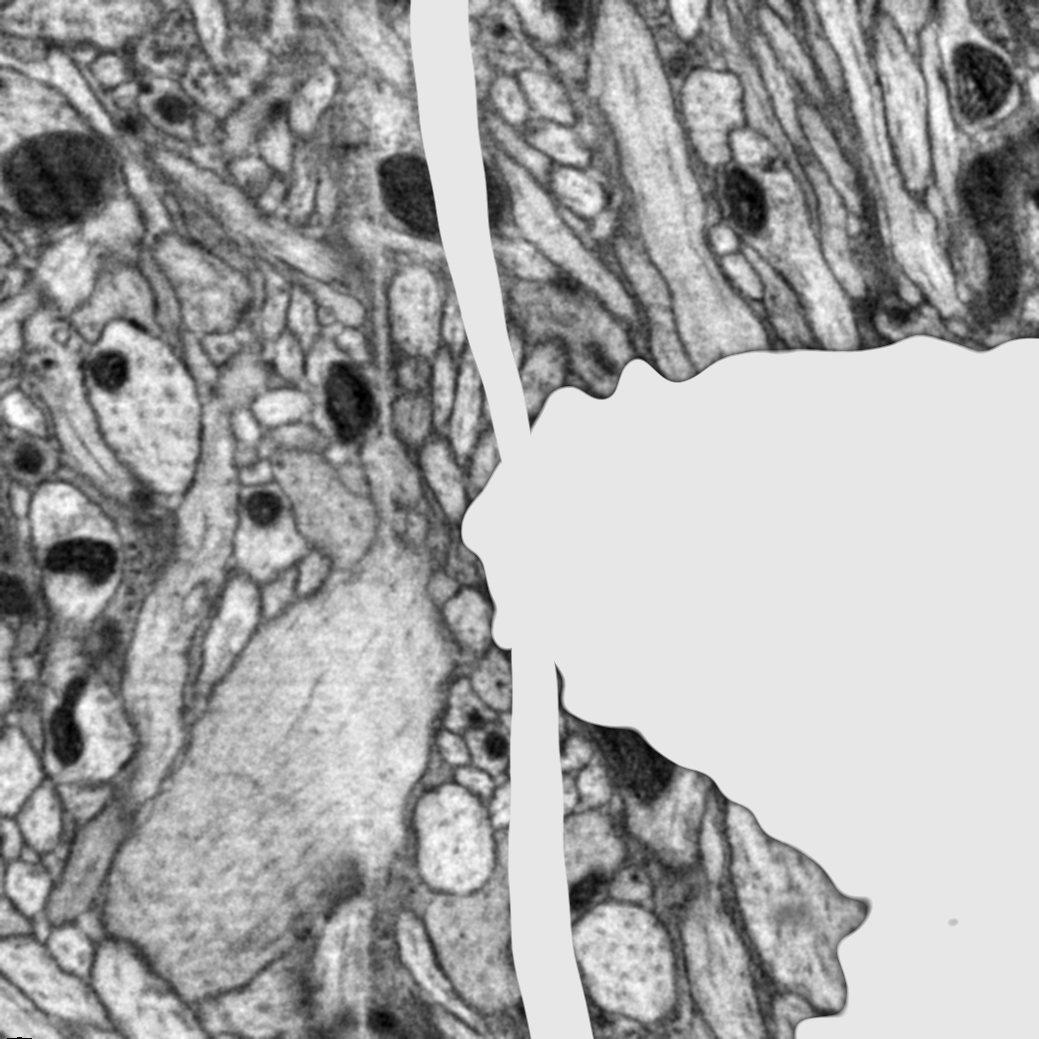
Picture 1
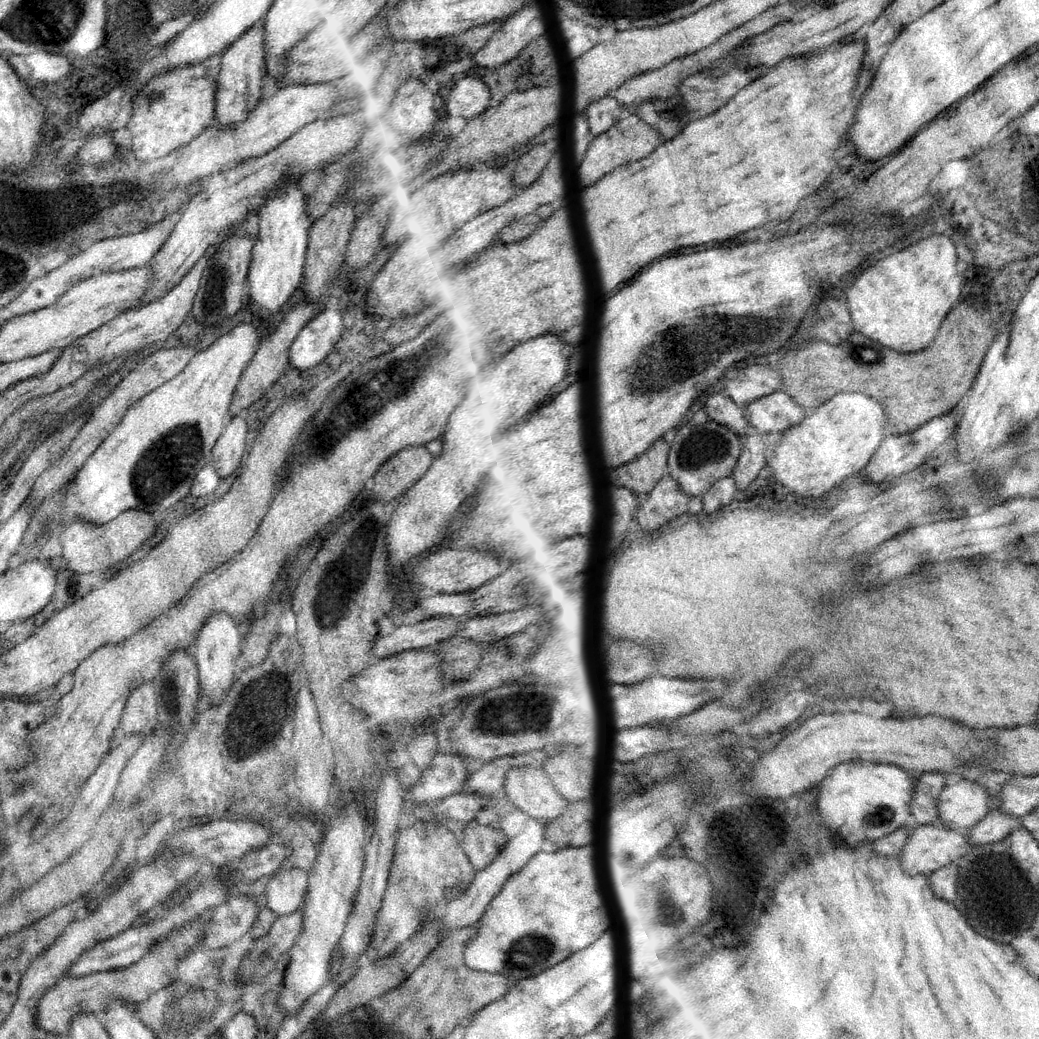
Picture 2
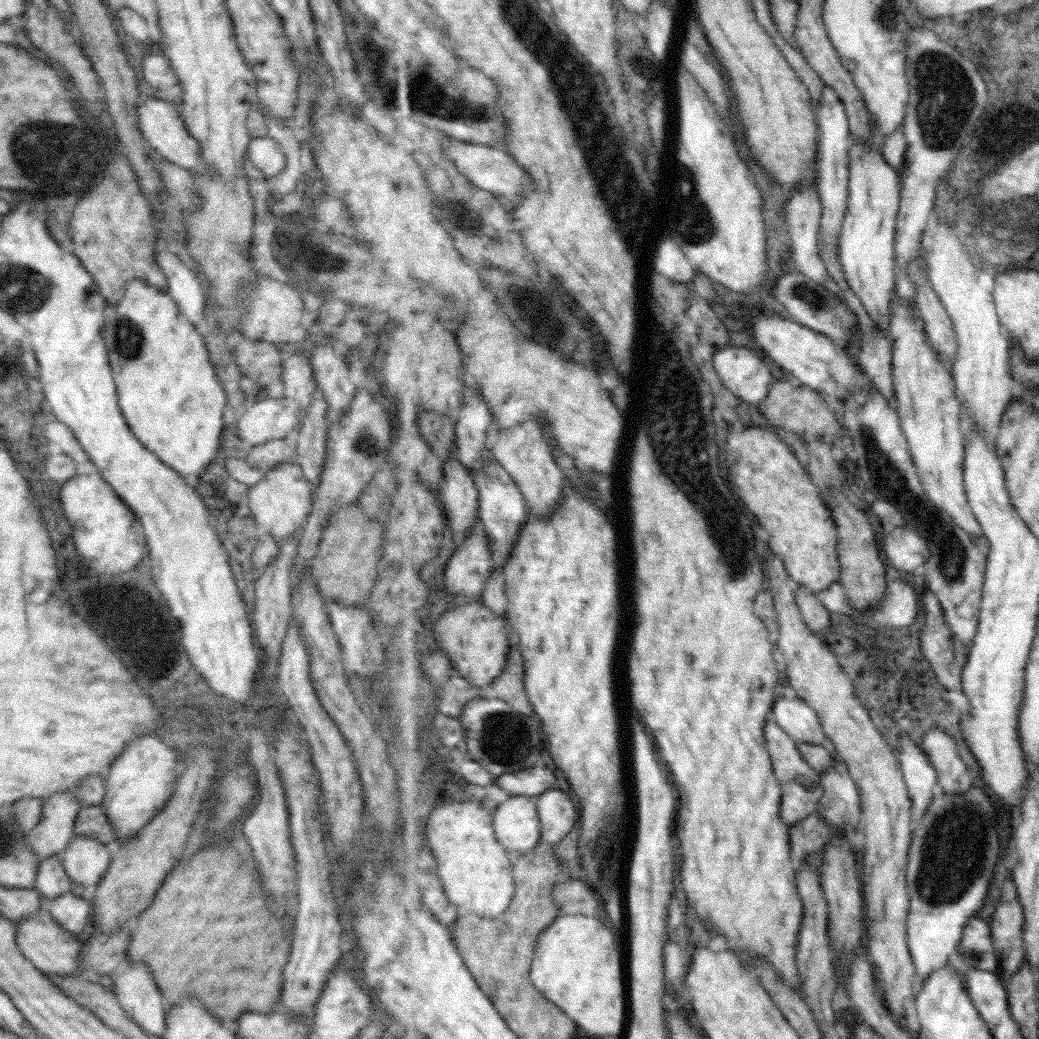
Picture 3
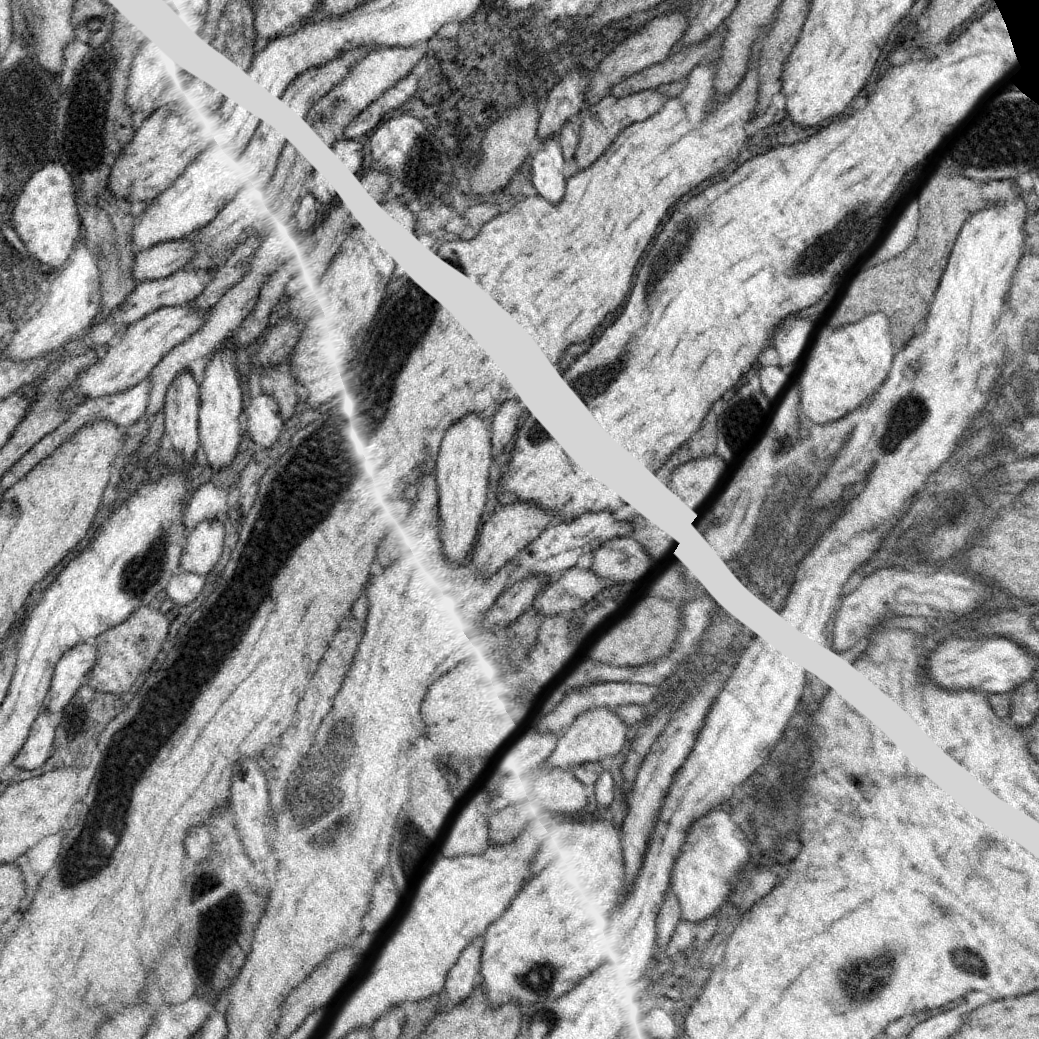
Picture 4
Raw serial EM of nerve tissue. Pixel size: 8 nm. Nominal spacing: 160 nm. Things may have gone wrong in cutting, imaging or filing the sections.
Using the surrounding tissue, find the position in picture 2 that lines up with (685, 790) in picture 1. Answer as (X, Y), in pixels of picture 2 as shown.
(701, 289)

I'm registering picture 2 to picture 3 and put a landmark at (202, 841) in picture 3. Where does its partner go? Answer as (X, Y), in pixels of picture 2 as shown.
(921, 701)

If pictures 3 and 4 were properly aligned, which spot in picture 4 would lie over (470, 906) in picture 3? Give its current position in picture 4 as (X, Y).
(869, 340)

